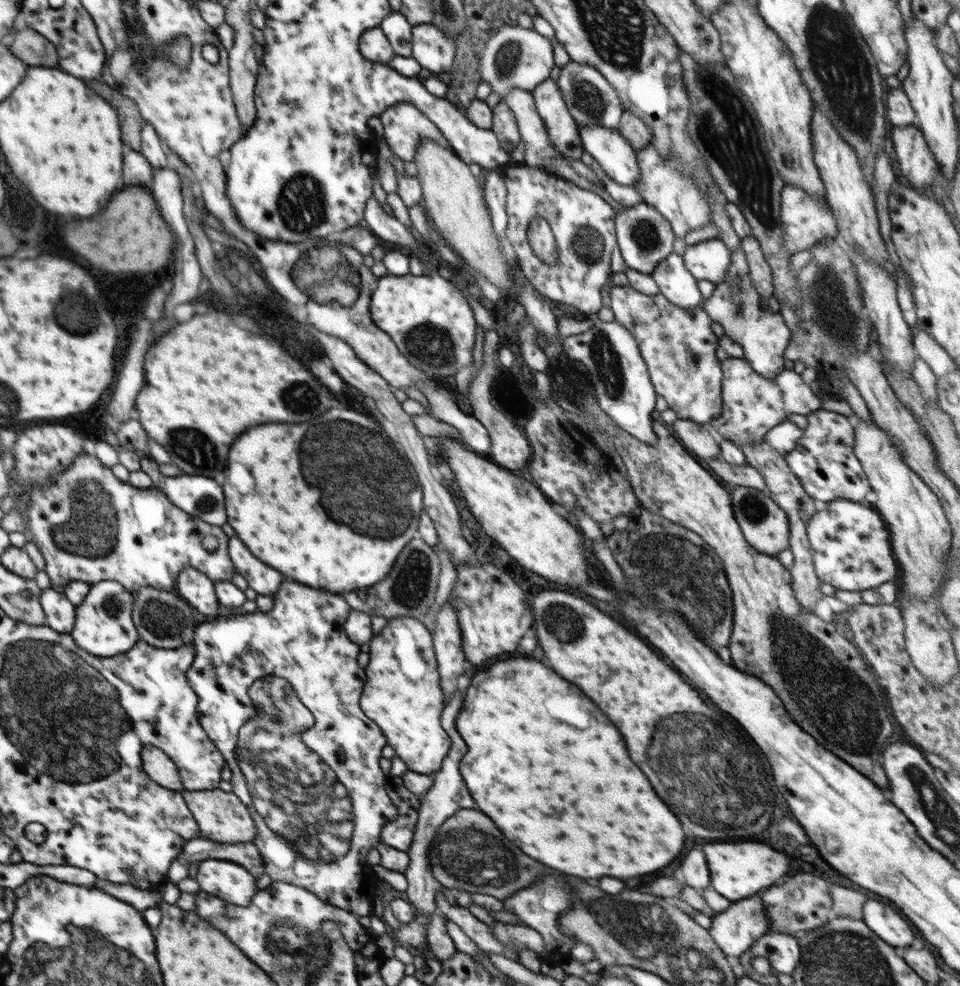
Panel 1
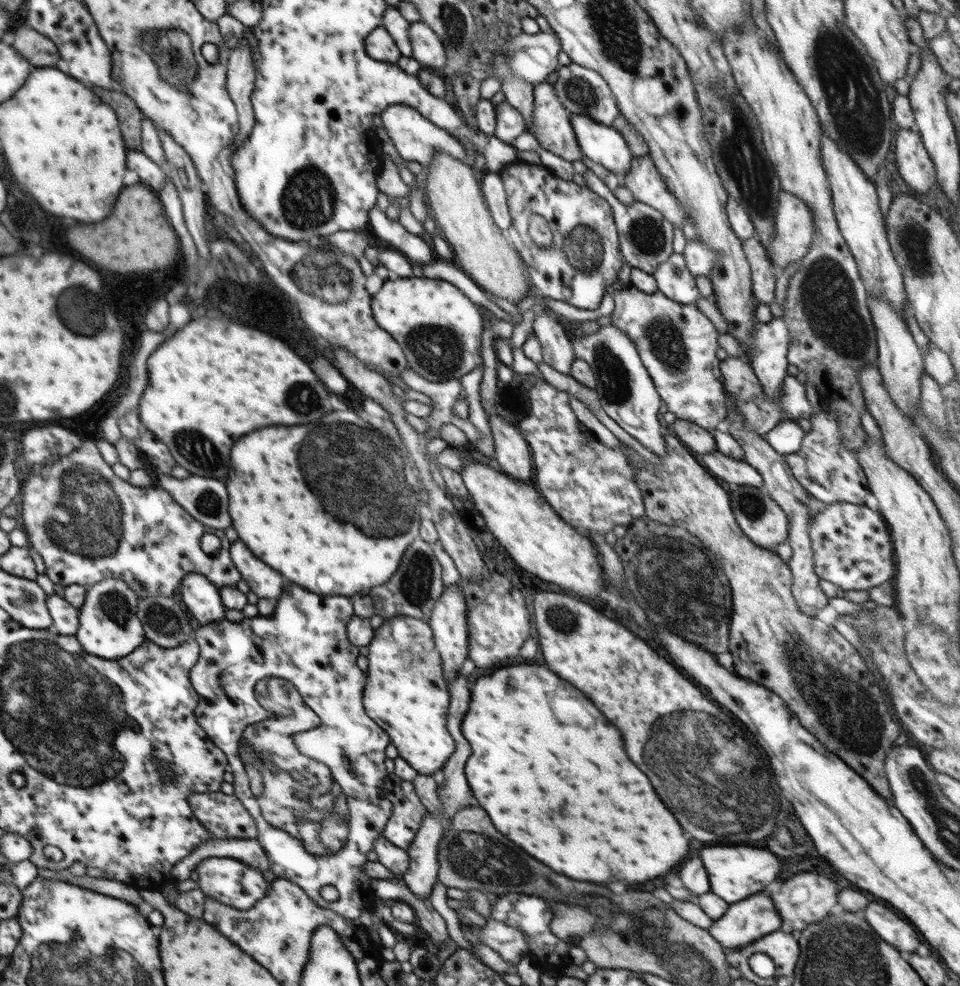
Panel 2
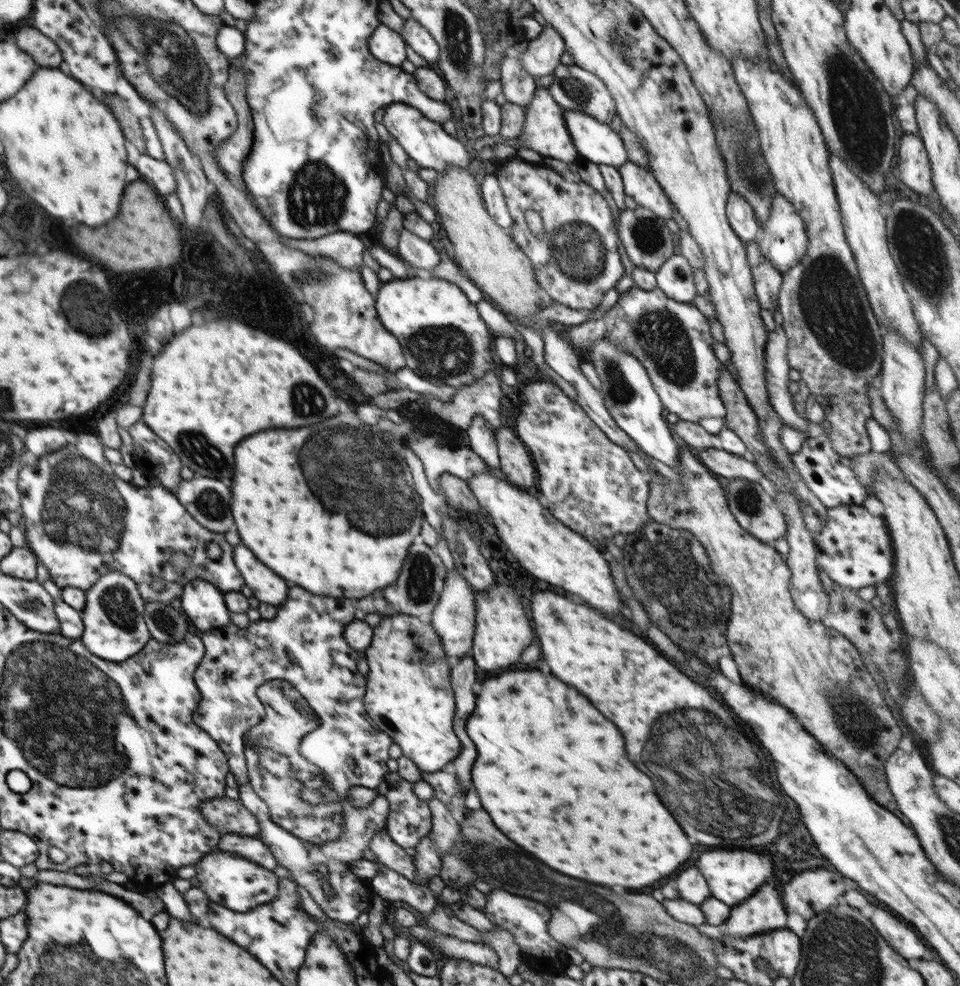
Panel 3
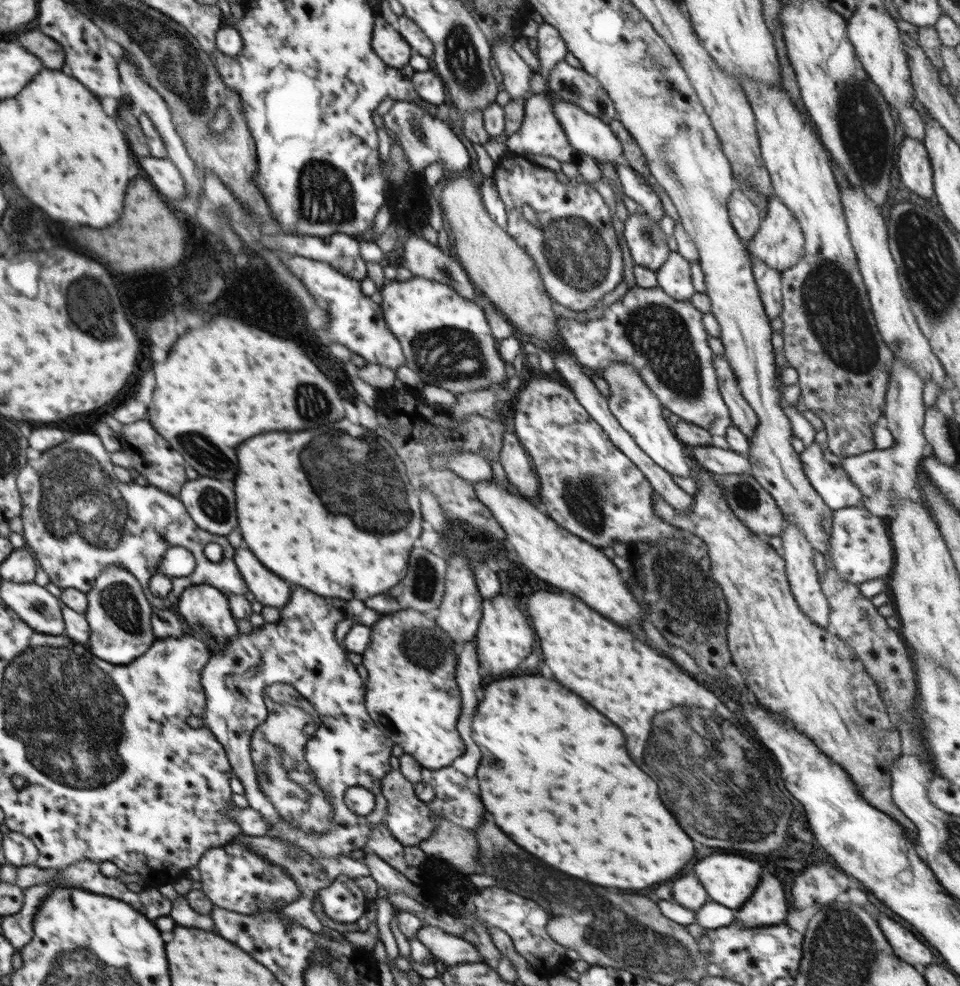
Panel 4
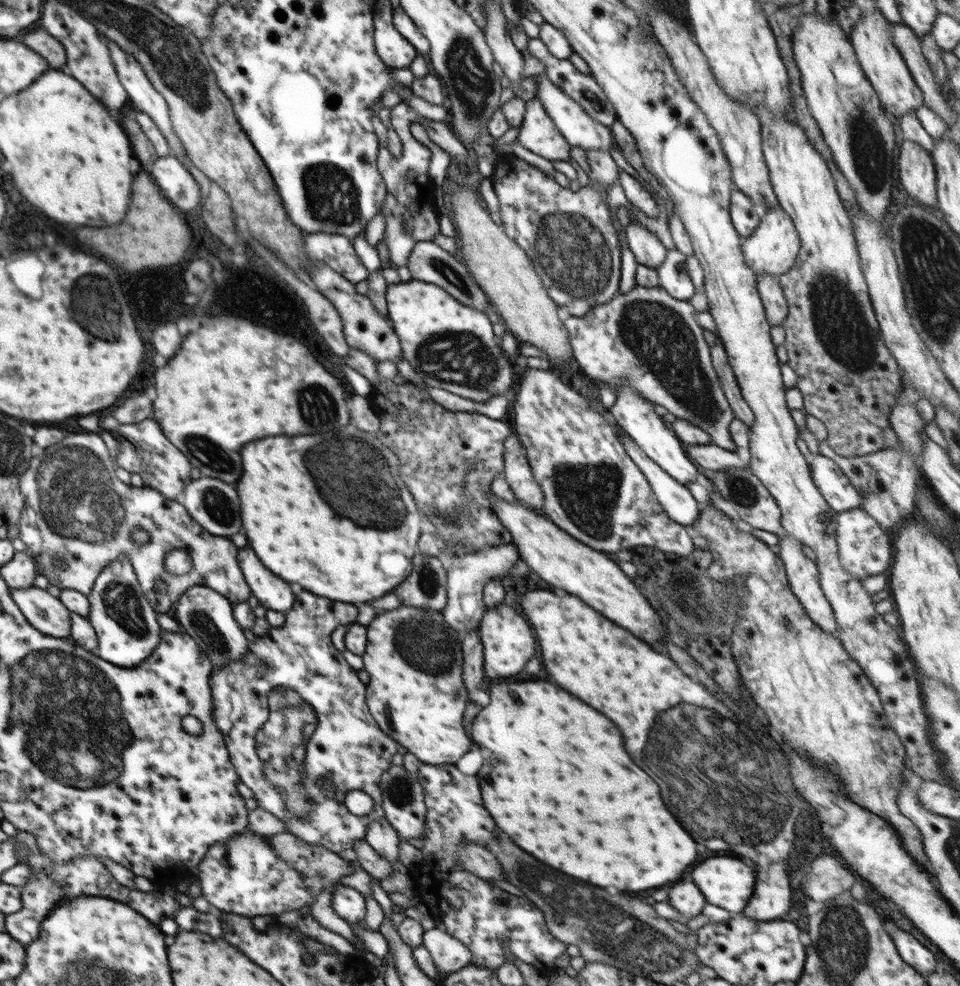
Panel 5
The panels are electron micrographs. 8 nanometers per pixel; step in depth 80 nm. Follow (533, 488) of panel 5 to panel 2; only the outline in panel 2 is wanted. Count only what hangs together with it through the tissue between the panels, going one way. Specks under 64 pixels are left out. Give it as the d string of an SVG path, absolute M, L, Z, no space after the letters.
M489 413L489 423L494 439L494 458L502 471L518 481L529 482L533 458L526 439L497 413Z

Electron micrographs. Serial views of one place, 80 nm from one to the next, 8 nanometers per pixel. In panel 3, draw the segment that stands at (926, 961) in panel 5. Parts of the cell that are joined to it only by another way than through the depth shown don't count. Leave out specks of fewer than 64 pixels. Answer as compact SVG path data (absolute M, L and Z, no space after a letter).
M876 908L874 916L870 918L876 930L882 934L882 938L902 956L902 958L924 958L926 946L920 942L920 938L898 918L894 918L890 912Z

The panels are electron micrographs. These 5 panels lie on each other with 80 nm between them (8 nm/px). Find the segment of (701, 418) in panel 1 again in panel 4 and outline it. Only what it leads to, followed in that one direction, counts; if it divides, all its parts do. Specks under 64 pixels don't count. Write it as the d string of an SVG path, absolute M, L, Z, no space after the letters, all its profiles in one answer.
M638 285L630 287L624 296L620 297L610 306L603 308L600 318L587 321L557 319L559 332L564 339L564 347L581 364L586 372L602 376L602 372L609 364L623 361L631 364L642 380L652 389L658 397L663 408L668 408L684 421L704 428L714 436L726 436L728 426L733 422L730 418L728 405L718 388L718 377L713 364L713 353L708 345L708 333L701 319L700 312L690 301L677 301L668 296L659 286L654 288L640 288Z

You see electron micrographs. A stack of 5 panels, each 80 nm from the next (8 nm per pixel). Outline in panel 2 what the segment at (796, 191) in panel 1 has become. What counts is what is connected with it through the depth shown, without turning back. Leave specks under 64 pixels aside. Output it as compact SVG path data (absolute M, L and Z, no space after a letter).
M781 190L775 206L775 235L766 254L779 271L803 259L815 235L811 208L797 196Z

